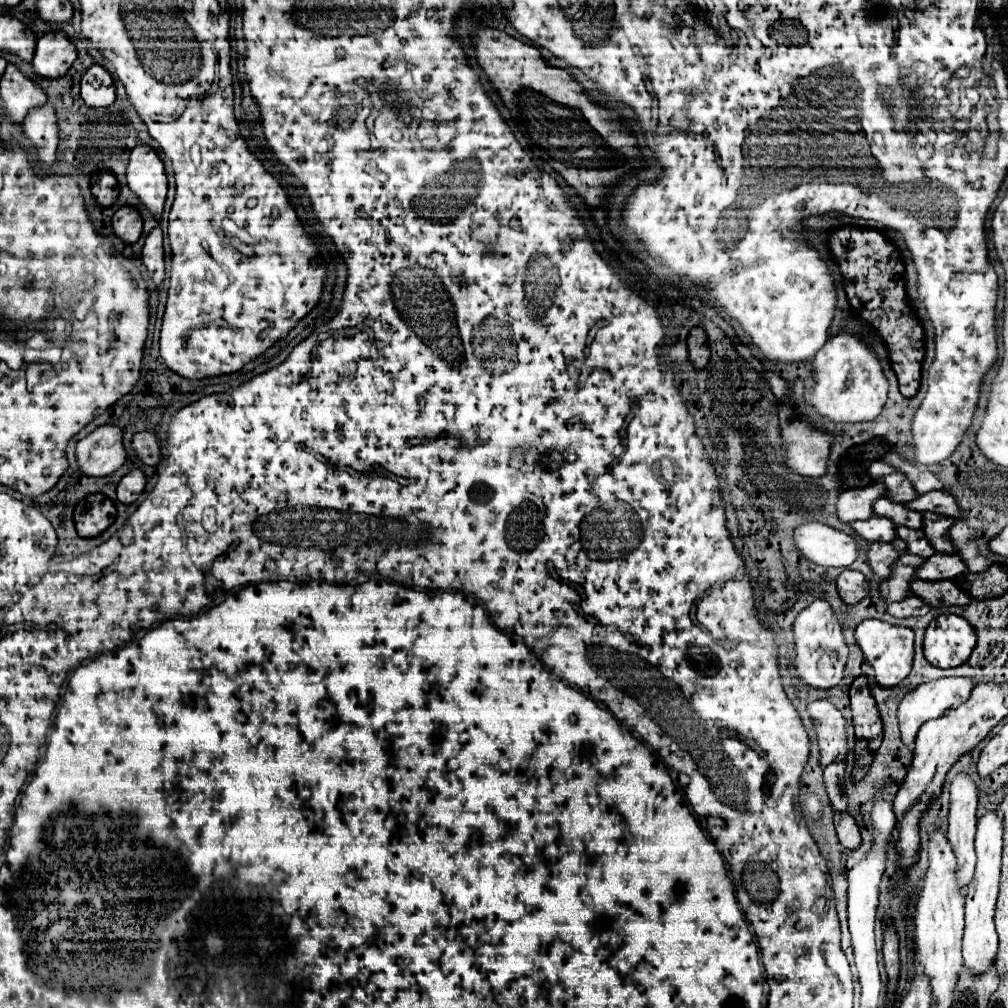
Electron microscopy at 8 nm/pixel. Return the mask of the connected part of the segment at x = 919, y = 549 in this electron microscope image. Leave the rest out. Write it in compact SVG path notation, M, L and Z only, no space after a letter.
M900 525L896 531L898 531L898 537L906 541L910 553L916 553L916 555L920 555L920 557L924 557L924 559L928 559L928 557L932 557L932 553L936 553L934 547L930 545L930 541L926 539L924 531L908 529L908 527L904 527L904 525Z

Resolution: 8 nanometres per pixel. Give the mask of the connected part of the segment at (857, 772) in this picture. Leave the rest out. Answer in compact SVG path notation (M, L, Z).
M858 739L856 747L854 747L854 769L852 769L854 781L860 781L868 773L872 759L874 759L874 753L868 749L868 743Z

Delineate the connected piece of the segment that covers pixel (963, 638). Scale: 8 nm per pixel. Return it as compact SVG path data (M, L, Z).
M940 615L926 629L924 655L934 667L960 667L968 661L976 641L976 631L968 621L958 615Z

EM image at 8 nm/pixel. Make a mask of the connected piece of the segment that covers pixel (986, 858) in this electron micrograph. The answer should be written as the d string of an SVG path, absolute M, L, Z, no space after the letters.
M986 813L978 819L976 831L976 875L966 889L966 927L964 927L964 967L974 973L986 973L994 963L998 949L998 933L994 929L994 905L998 897L1000 877L1000 855L1002 855L1002 817L998 813Z

